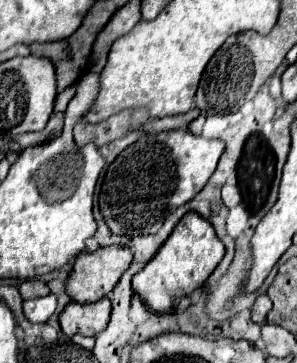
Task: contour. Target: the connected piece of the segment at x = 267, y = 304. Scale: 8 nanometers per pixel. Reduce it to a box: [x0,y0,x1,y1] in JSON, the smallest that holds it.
[252,294,272,324]

